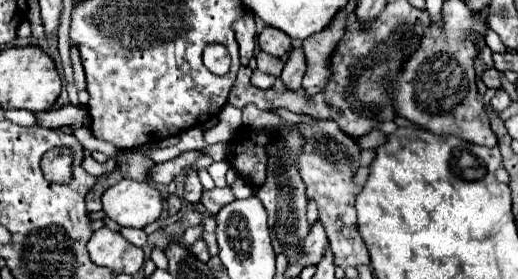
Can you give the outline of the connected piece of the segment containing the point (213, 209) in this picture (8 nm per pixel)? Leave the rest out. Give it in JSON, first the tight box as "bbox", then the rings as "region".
{"bbox":[201,187,235,215],"region":[[[215,187],[215,189],[211,189],[211,191],[203,191],[203,195],[201,195],[201,205],[205,207],[205,211],[207,211],[209,215],[215,215],[223,205],[231,203],[233,199],[235,199],[235,195],[233,195],[231,187],[223,187],[223,189]]]}

